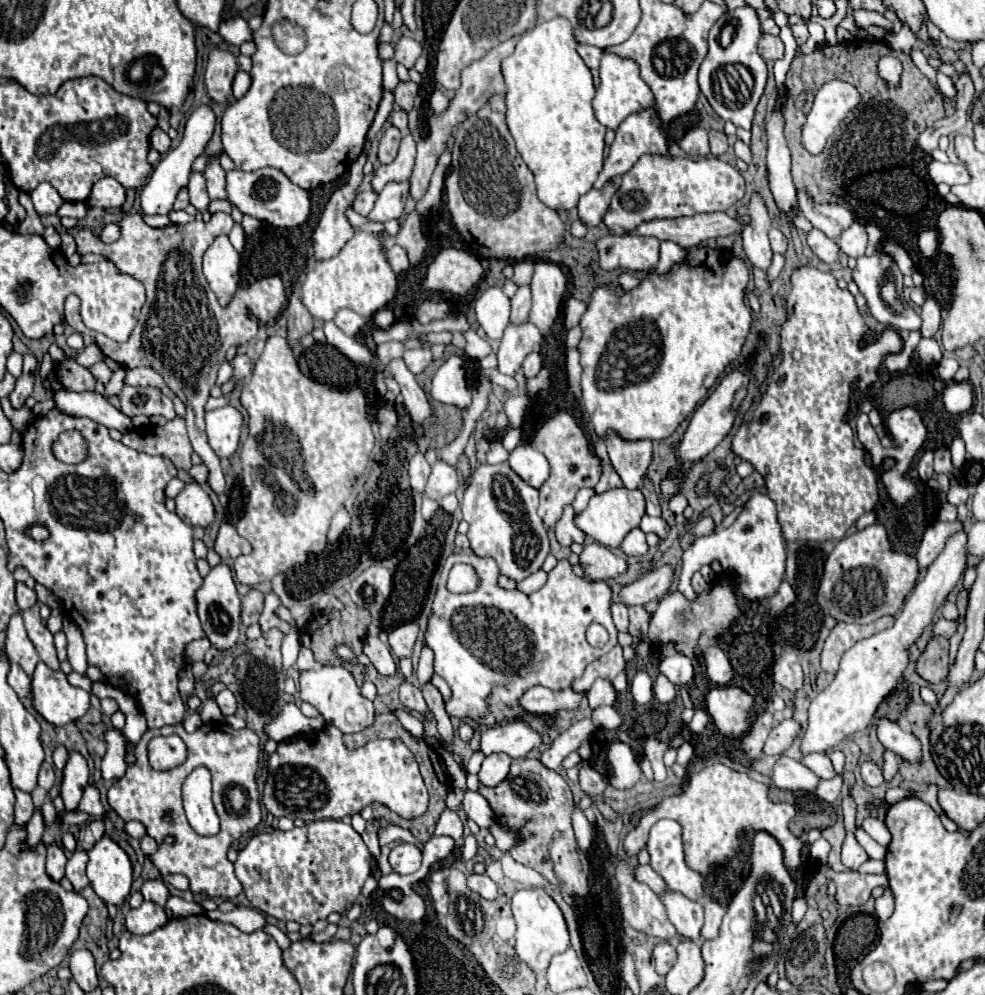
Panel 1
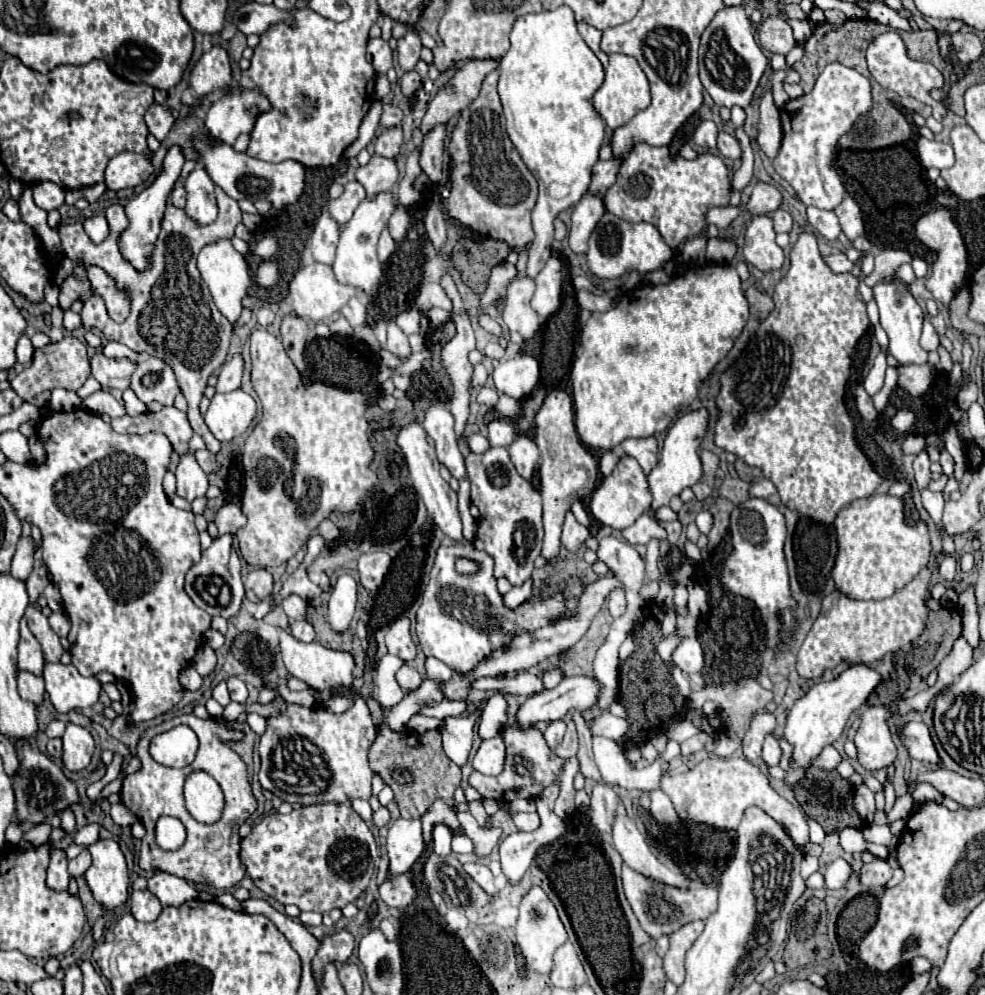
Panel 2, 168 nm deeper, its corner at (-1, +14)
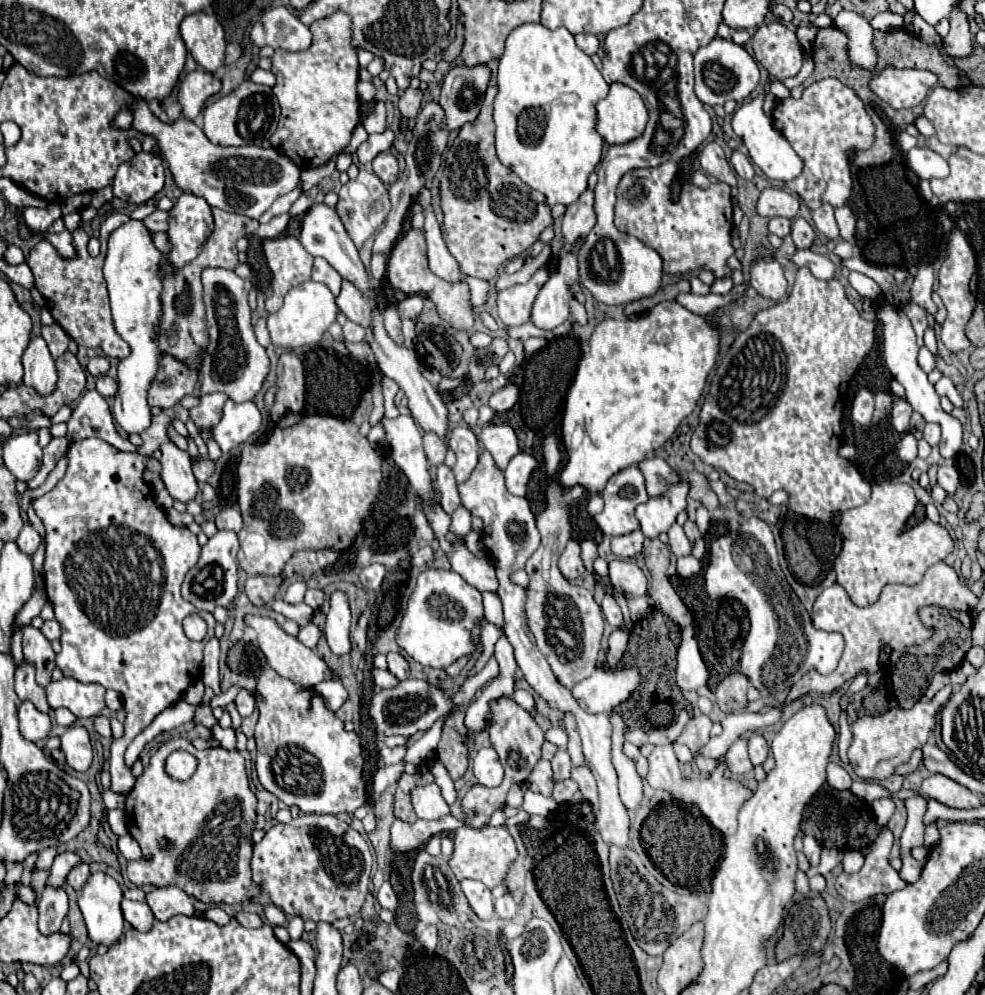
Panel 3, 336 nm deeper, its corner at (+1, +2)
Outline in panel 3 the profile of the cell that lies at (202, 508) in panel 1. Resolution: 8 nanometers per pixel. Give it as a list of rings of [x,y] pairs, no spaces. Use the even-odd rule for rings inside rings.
[[[164,442],[160,446],[160,478],[168,494],[180,502],[190,502],[198,494],[198,482],[192,474],[190,458],[174,442]]]

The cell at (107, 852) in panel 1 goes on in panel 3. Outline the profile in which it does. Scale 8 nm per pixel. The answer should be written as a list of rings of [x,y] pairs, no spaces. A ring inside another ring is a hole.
[[[96,872],[88,878],[78,896],[78,906],[86,922],[88,938],[94,944],[112,946],[124,928],[120,910],[122,890],[114,878],[104,872]]]

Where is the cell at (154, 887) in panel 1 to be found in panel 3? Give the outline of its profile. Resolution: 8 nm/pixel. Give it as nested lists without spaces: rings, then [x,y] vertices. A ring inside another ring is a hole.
[[[176,886],[154,888],[152,892],[146,894],[146,902],[148,902],[150,910],[154,912],[154,918],[162,920],[162,922],[170,920],[176,914],[184,914],[184,916],[194,914],[192,898],[188,894],[184,894],[184,890],[180,890]]]

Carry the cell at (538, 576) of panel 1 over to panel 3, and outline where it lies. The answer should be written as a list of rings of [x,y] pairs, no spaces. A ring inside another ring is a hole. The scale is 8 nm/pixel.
[[[484,624],[482,626],[482,636],[480,636],[480,640],[482,640],[482,652],[480,652],[478,660],[474,662],[474,666],[468,670],[468,678],[476,676],[484,668],[484,664],[488,662],[488,658],[494,652],[494,644],[496,644],[498,638],[500,638],[500,630],[496,630],[496,626],[492,626],[492,624]]]

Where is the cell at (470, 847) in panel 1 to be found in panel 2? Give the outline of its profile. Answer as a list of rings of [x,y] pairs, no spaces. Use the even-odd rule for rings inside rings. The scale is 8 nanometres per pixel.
[[[456,834],[452,838],[452,852],[454,854],[470,854],[474,850],[474,842],[466,834]]]

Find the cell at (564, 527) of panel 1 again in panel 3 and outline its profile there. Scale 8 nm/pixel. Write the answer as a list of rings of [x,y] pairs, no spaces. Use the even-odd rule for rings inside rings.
[[[570,540],[566,544],[566,550],[558,560],[558,568],[566,580],[576,580],[584,574],[584,564],[580,560],[580,544],[576,540]]]

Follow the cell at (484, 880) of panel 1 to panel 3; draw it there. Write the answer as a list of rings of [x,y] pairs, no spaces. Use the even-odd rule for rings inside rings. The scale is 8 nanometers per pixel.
[[[464,880],[464,882],[460,882],[460,888],[462,888],[464,896],[468,898],[470,908],[474,910],[474,914],[478,918],[486,920],[486,918],[494,916],[494,896],[482,882]]]

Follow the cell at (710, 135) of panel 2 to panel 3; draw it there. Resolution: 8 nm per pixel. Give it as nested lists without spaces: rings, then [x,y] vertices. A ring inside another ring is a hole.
[[[708,142],[698,158],[700,158],[702,168],[710,176],[714,176],[718,182],[724,182],[728,186],[736,186],[736,174],[730,168],[730,164],[728,164],[728,160],[724,156],[724,150],[716,142]]]

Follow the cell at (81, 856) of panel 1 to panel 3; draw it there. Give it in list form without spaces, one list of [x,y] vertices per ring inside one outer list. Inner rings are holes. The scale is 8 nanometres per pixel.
[[[78,864],[76,868],[70,870],[66,882],[78,892],[78,890],[84,886],[84,882],[88,880],[88,876],[90,876],[90,866],[88,866],[88,864]]]

